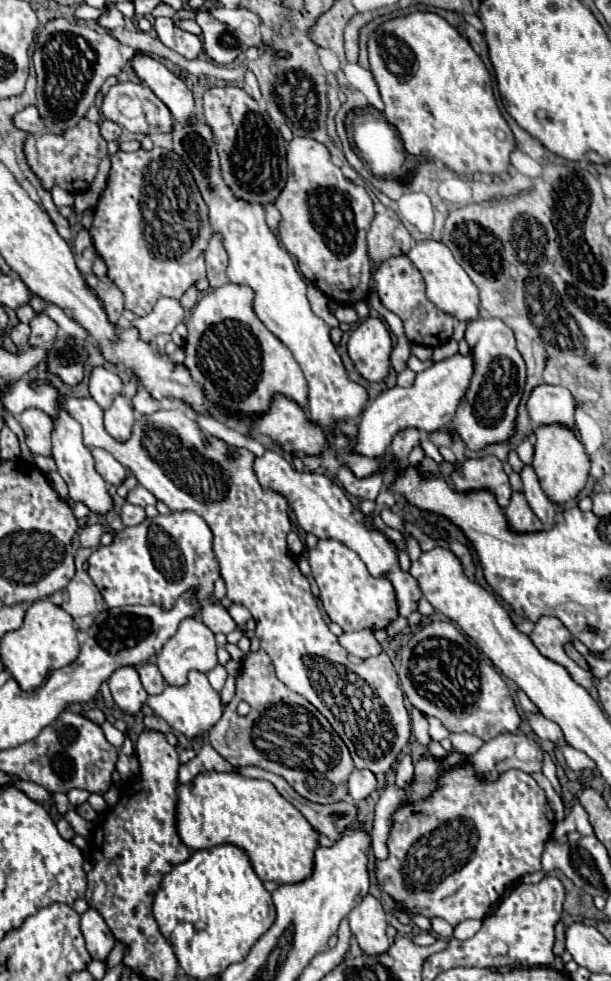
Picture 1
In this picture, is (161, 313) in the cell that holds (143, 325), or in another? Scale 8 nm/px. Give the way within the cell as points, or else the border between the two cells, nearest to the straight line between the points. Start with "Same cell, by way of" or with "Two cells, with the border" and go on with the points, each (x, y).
Same cell, by way of (153, 324)

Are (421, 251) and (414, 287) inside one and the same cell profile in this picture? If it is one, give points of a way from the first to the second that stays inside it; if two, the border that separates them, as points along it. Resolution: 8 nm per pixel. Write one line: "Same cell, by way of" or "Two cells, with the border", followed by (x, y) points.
Two cells, with the border (406, 255), (424, 277), (425, 293), (430, 302), (435, 304), (440, 310), (454, 315), (456, 322)

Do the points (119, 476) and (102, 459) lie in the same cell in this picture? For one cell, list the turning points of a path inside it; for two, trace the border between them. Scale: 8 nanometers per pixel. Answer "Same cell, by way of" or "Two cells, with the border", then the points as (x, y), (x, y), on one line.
Same cell, by way of (113, 467)

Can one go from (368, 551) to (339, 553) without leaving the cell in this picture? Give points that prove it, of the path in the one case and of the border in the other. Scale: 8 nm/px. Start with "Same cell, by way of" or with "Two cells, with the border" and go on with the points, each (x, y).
Two cells, with the border (319, 539), (342, 541), (348, 548), (358, 553), (358, 556), (368, 567), (370, 574), (377, 577), (386, 574), (394, 585), (399, 614)

